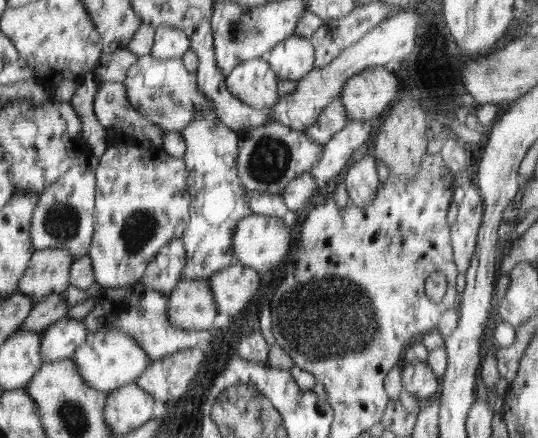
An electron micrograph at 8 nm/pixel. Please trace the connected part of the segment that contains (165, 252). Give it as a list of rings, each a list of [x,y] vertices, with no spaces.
[[[173,238],[155,254],[140,282],[149,289],[169,296],[182,279],[186,251],[182,238]]]

